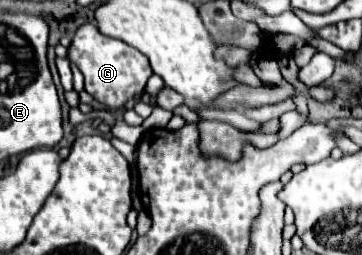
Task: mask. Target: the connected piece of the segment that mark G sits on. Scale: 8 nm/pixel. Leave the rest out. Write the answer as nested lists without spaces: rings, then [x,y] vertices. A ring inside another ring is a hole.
[[[84,23],[78,27],[68,47],[68,59],[84,75],[84,89],[96,101],[106,103],[110,109],[122,109],[122,105],[132,99],[134,93],[146,87],[146,81],[152,75],[152,67],[146,55],[122,41],[102,35],[94,23]]]

